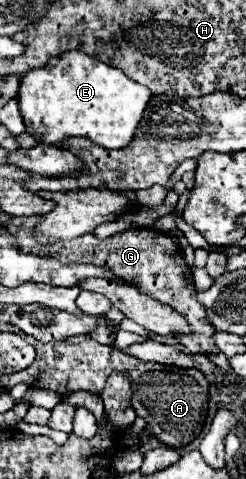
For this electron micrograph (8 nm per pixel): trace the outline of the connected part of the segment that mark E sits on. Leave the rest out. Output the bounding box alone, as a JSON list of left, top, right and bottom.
[18,50,150,150]

